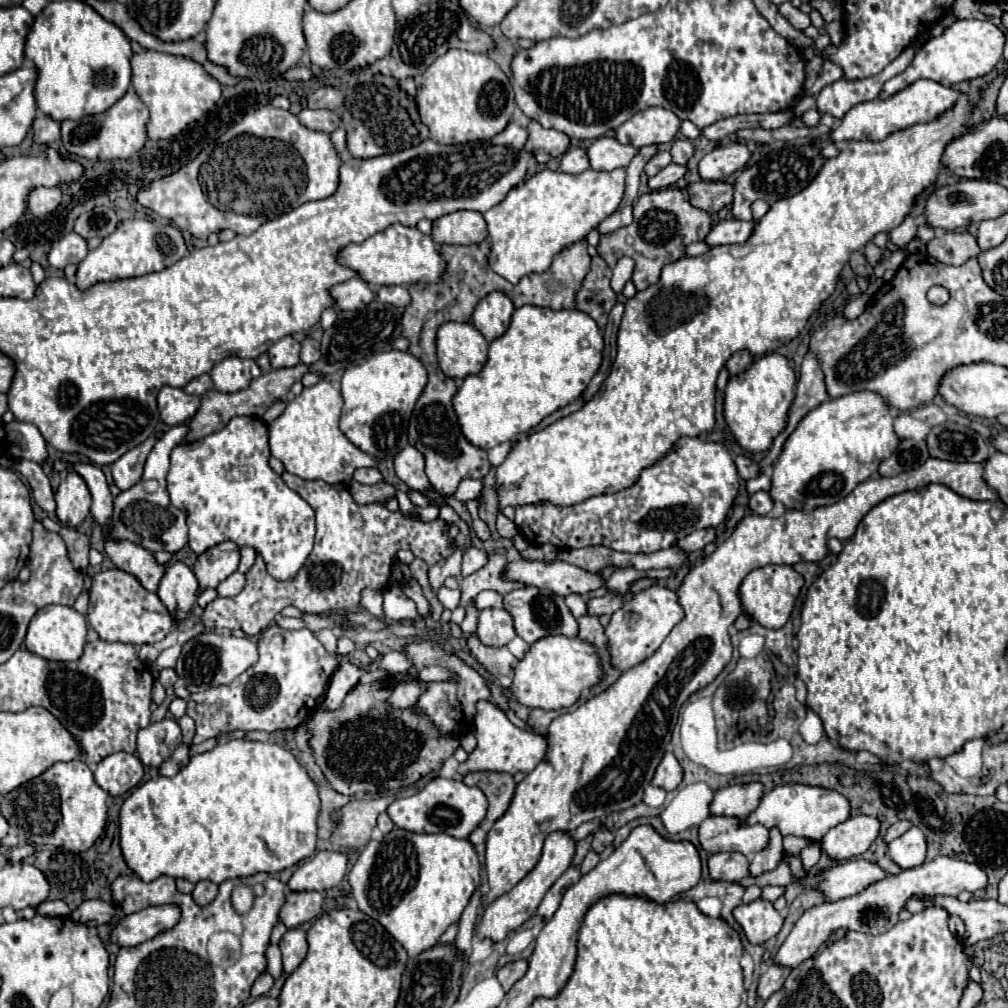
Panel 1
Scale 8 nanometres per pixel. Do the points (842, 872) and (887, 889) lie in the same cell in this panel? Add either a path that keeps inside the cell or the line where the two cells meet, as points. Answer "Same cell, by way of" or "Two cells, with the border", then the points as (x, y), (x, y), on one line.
Two cells, with the border (825, 902), (834, 903), (835, 901), (857, 895), (857, 893), (863, 892), (867, 887), (877, 883), (877, 881), (890, 877), (890, 875)

